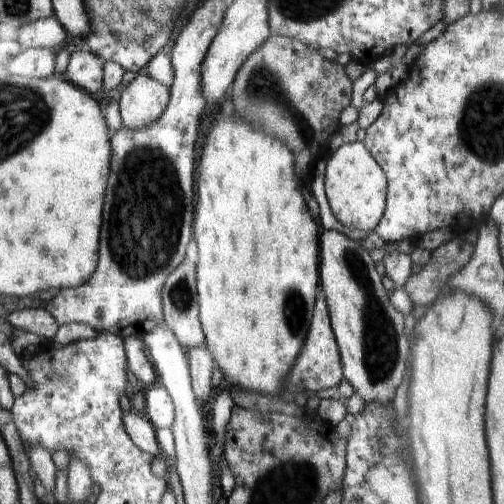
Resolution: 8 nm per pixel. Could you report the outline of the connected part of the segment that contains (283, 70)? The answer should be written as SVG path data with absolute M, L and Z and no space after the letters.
M271 32L238 69L232 84L232 98L238 114L268 120L260 122L262 128L290 146L296 178L310 185L316 161L327 154L328 141L340 127L340 115L350 110L352 85L342 65L323 58L316 49L295 38Z

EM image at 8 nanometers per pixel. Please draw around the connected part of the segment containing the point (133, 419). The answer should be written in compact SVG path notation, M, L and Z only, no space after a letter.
M134 410L123 411L123 425L128 436L138 448L151 454L152 458L163 455L156 440L156 430L144 414Z

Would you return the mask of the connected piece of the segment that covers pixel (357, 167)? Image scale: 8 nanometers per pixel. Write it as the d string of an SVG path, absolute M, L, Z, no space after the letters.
M363 142L344 143L331 155L327 154L325 193L336 220L342 226L354 230L366 230L366 232L370 233L370 230L374 231L378 226L385 211L387 178Z

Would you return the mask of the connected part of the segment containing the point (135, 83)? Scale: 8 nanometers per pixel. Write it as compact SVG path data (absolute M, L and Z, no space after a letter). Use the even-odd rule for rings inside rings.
M138 76L121 88L121 126L131 131L156 122L169 101L170 88L149 76Z

